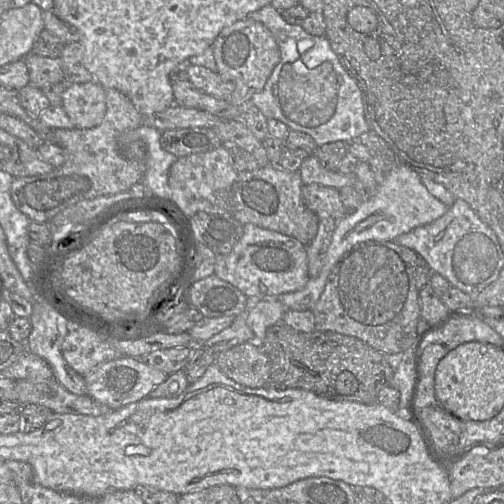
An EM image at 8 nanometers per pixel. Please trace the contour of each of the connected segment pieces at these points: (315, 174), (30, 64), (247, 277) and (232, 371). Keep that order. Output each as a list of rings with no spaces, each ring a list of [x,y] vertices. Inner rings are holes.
[[[314,154],[304,159],[298,172],[304,184],[320,184],[337,190],[354,182],[354,174],[343,175],[338,171],[329,171],[320,164]]]
[[[29,54],[24,59],[29,73],[29,84],[42,88],[64,81],[61,59]]]
[[[245,224],[243,234],[232,251],[226,255],[216,255],[214,274],[247,297],[263,299],[296,292],[303,289],[310,279],[306,246],[294,237]]]
[[[245,342],[215,355],[215,363],[233,381],[249,388],[269,385],[270,362],[257,345]]]

